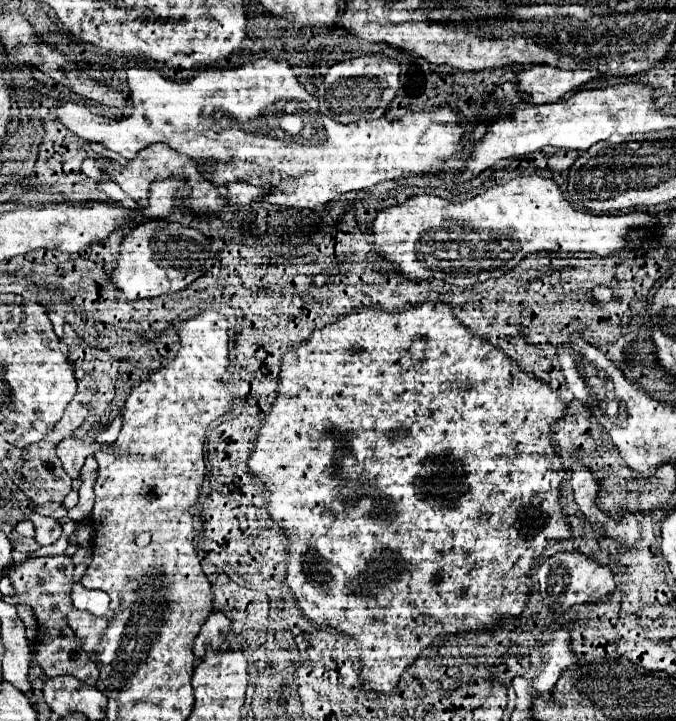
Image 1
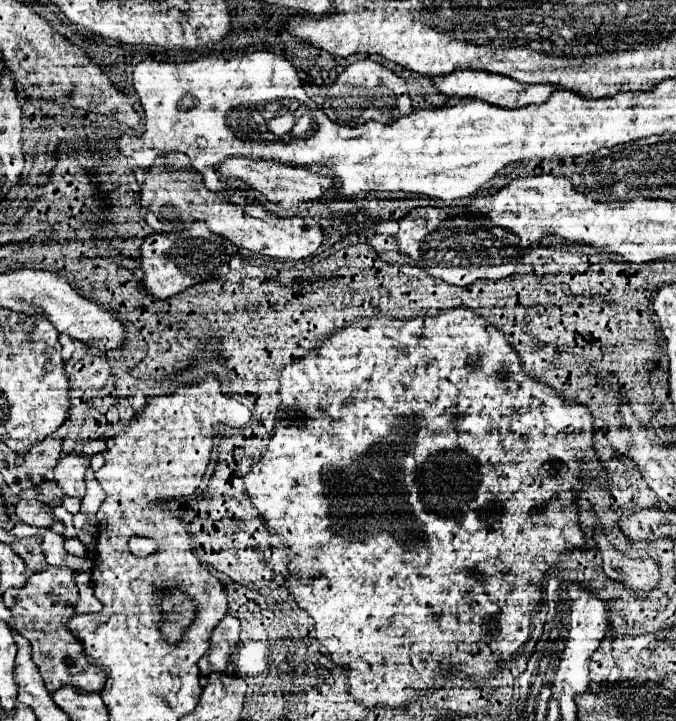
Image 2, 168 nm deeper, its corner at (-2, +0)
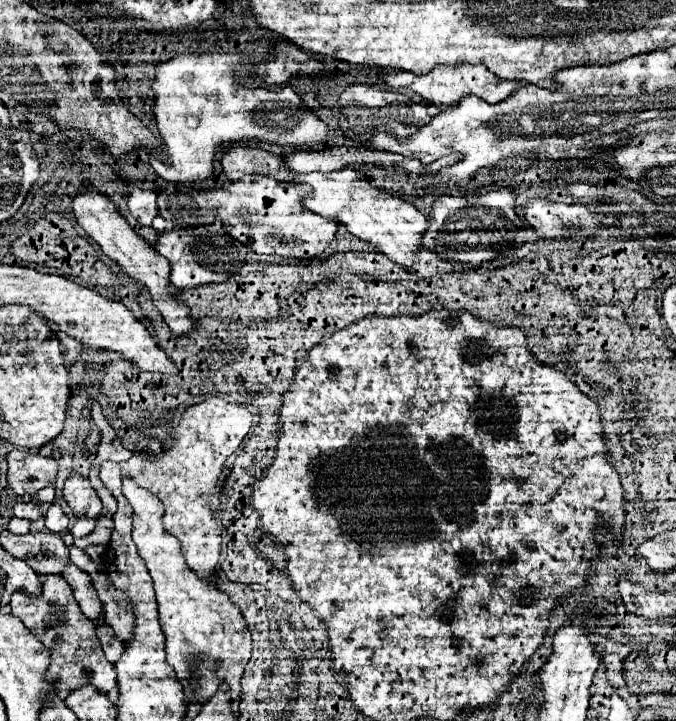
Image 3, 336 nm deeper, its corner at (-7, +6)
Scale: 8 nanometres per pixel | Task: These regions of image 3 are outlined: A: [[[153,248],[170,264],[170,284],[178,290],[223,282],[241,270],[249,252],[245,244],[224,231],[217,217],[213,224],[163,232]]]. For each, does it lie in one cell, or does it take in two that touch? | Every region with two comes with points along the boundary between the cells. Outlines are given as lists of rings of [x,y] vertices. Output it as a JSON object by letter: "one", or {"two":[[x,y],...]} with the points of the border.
{"A":"one"}

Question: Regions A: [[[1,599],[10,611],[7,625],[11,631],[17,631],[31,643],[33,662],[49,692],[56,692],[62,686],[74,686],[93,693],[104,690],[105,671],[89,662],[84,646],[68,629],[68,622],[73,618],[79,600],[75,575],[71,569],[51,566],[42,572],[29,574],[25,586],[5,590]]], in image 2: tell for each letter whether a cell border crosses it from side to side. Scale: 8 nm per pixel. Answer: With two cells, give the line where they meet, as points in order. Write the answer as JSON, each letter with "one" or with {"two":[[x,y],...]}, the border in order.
{"A":"one"}

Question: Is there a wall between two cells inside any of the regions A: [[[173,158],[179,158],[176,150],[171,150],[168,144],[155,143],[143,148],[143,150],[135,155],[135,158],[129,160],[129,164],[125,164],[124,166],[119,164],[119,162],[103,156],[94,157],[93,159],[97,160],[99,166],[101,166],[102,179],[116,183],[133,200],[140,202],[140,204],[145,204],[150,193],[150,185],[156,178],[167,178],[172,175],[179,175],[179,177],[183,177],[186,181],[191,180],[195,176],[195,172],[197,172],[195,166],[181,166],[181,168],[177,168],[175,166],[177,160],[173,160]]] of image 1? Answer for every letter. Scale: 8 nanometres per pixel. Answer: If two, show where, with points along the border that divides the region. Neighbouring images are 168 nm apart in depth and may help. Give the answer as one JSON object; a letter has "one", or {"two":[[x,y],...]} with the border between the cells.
{"A":"one"}

